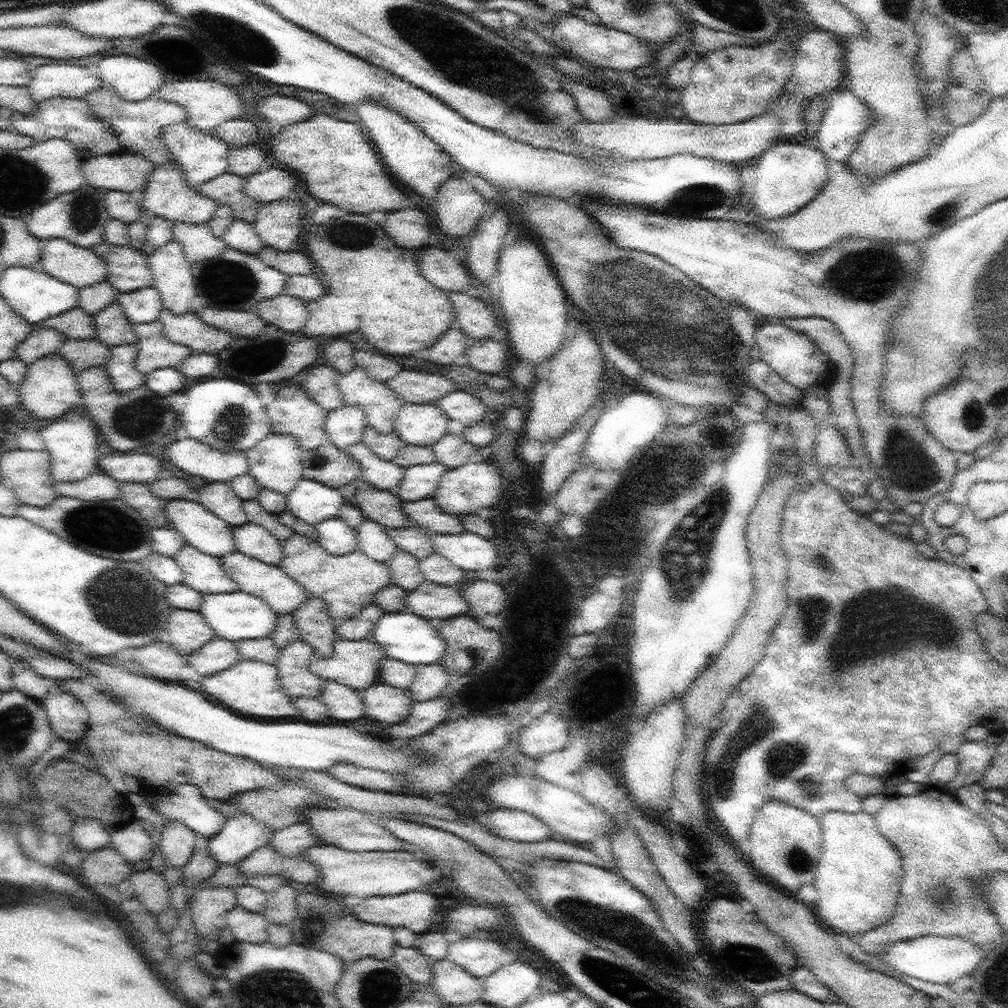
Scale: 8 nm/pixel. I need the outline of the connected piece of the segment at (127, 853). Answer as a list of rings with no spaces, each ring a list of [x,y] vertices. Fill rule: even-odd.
[[[135,818],[129,826],[115,830],[109,844],[117,848],[119,854],[125,856],[125,860],[131,864],[139,860],[149,860],[153,856],[151,834],[145,832],[141,828],[141,820],[135,820]]]

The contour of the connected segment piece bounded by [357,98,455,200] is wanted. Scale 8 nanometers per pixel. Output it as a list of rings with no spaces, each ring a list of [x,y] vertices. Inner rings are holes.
[[[373,98],[363,100],[357,106],[357,116],[367,126],[375,150],[383,156],[383,162],[391,170],[391,178],[409,186],[421,198],[435,200],[439,186],[449,176],[453,176],[453,170],[455,170],[453,158],[449,154],[445,154],[441,150],[441,146],[437,146],[437,142],[433,142],[415,122],[411,122],[411,118],[403,116],[399,110],[391,110],[383,102],[377,102]]]

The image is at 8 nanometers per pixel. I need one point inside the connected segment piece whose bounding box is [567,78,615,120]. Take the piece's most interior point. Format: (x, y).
(593, 105)

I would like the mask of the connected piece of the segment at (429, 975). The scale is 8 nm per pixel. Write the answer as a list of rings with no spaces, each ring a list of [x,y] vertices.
[[[395,946],[391,960],[397,968],[413,982],[413,986],[427,986],[433,980],[433,964],[429,962],[429,956],[425,956],[417,946],[415,948],[403,948]]]

